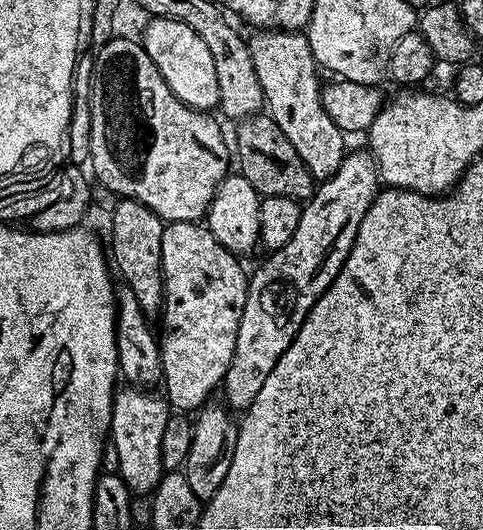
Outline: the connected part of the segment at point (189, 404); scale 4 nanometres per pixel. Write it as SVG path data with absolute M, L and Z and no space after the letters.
M203 222L195 223L168 223L162 233L162 269L164 270L164 305L158 316L158 338L160 340L160 356L162 357L162 369L164 377L162 387L168 390L166 399L177 412L196 413L209 402L208 394L219 388L224 382L226 373L230 369L230 357L234 357L234 341L238 341L238 323L242 321L242 311L246 309L246 293L248 292L249 272L244 272L244 267L239 258L227 251L214 237L214 233L208 231Z

